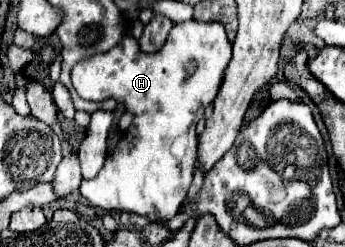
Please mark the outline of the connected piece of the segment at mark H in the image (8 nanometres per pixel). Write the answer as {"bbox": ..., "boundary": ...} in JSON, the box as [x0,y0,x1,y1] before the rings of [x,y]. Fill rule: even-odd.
{"bbox":[72,20,232,220],"boundary":[[[188,20],[174,24],[169,32],[166,44],[152,54],[140,50],[138,40],[124,36],[122,42],[103,54],[84,58],[72,68],[72,84],[78,94],[86,100],[108,100],[114,98],[124,106],[126,112],[134,116],[128,136],[122,138],[120,146],[106,158],[102,170],[92,180],[82,180],[80,194],[98,208],[118,210],[118,212],[136,212],[148,220],[172,218],[178,214],[182,200],[186,198],[188,186],[192,182],[192,172],[198,156],[198,136],[190,134],[190,126],[202,118],[204,108],[218,94],[224,70],[230,62],[232,46],[226,38],[224,26],[220,22],[196,22]]]}

